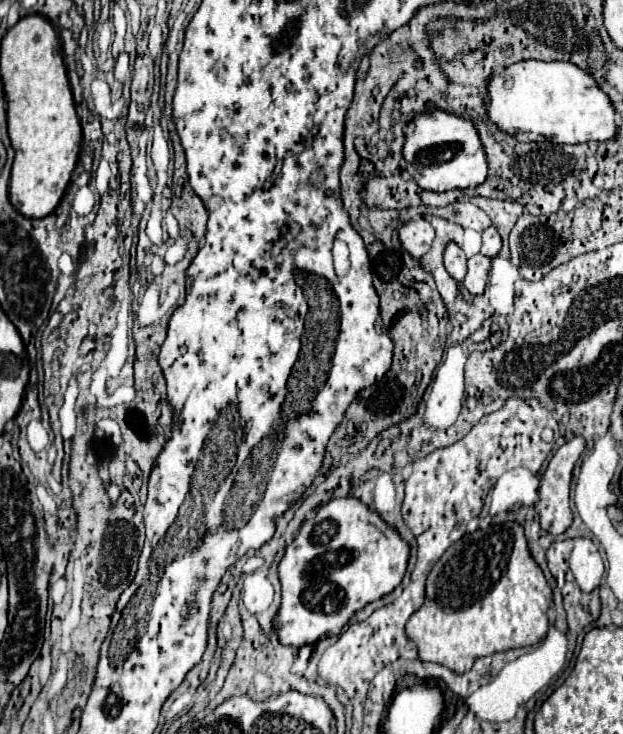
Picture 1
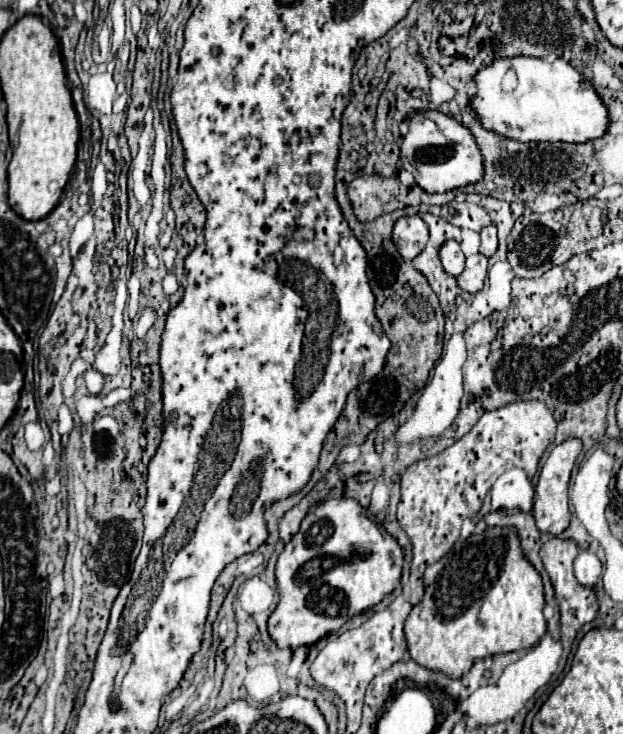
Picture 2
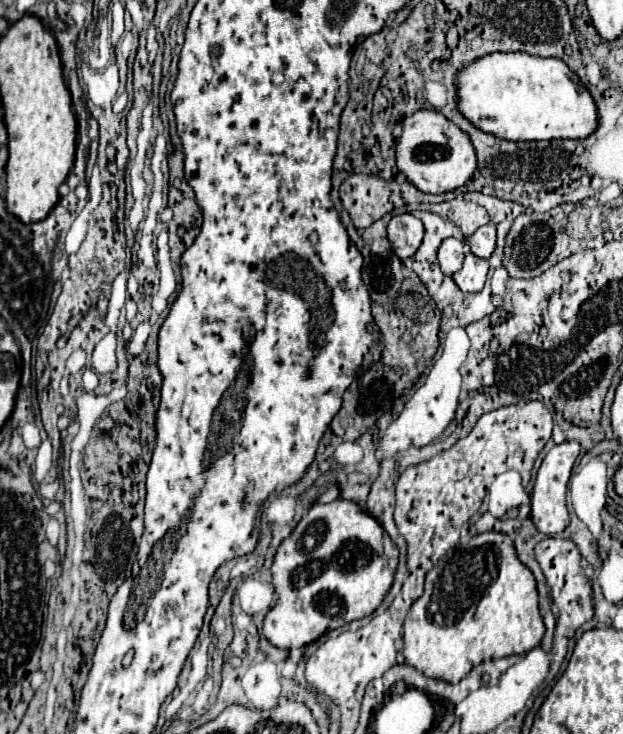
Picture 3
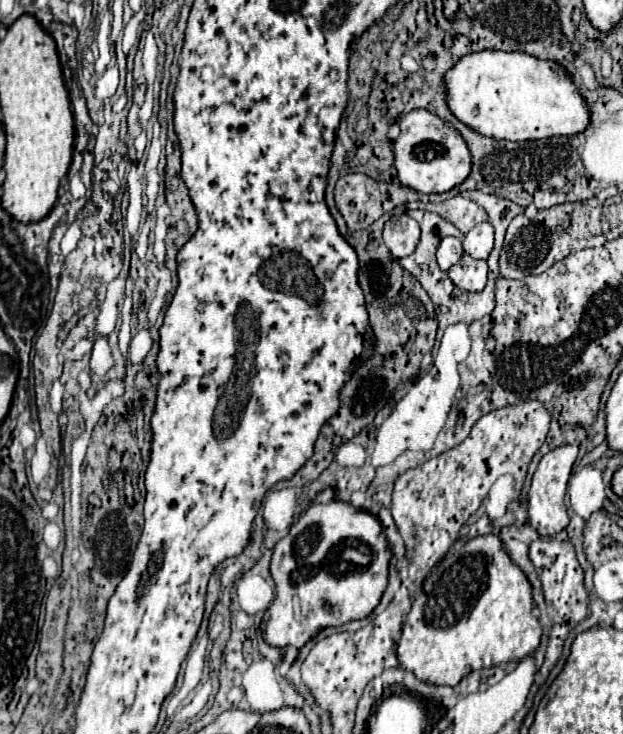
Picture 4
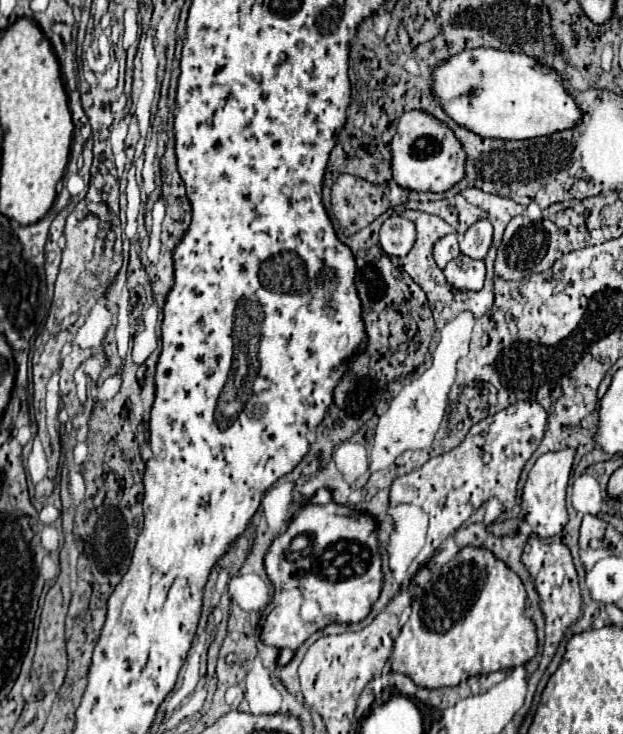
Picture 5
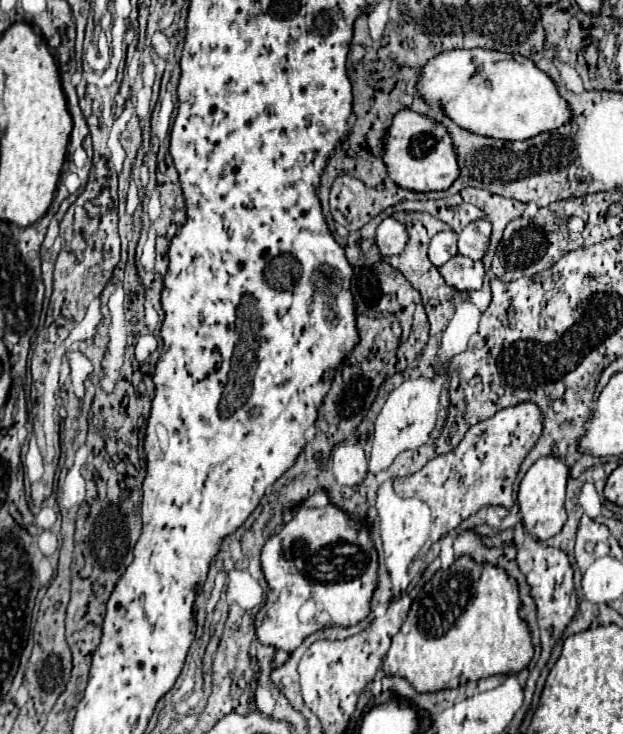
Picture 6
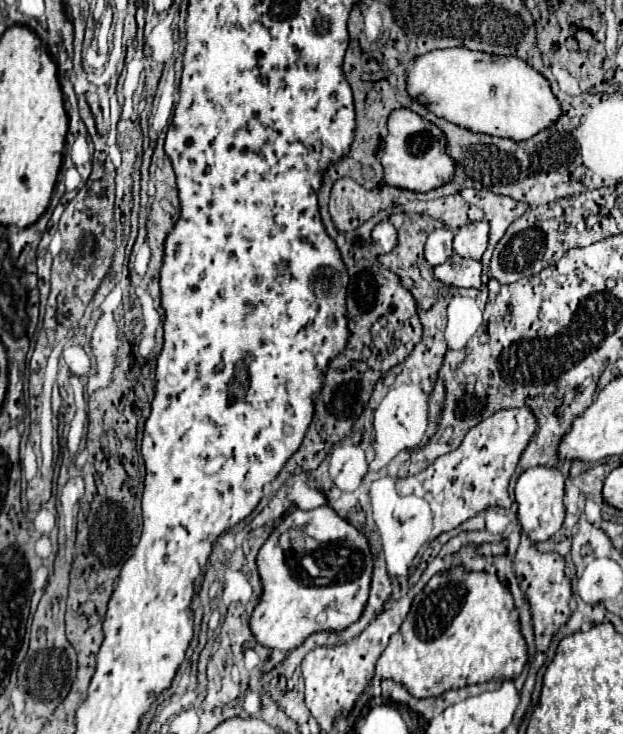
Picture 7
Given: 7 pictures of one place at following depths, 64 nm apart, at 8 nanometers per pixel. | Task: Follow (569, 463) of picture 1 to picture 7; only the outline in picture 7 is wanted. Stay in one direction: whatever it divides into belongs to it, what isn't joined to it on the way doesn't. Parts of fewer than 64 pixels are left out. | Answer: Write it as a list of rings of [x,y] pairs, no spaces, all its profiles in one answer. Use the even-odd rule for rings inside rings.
[[[536,466],[526,472],[516,482],[516,502],[518,502],[518,522],[522,532],[536,544],[554,536],[564,522],[564,478],[556,468]]]

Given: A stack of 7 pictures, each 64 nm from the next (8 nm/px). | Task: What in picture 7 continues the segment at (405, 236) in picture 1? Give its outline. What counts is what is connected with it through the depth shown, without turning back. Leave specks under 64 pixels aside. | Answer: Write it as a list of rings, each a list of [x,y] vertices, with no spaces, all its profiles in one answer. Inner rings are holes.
[[[388,220],[374,226],[372,246],[374,246],[376,254],[388,254],[396,246],[396,228]]]

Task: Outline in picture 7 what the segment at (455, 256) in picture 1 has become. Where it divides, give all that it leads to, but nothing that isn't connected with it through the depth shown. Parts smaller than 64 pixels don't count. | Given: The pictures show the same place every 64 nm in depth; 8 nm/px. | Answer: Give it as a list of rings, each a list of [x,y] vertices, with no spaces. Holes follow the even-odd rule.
[[[438,228],[428,234],[428,240],[424,244],[424,258],[430,266],[438,266],[448,256],[454,254],[452,252],[452,238],[454,238],[454,234],[446,228]]]

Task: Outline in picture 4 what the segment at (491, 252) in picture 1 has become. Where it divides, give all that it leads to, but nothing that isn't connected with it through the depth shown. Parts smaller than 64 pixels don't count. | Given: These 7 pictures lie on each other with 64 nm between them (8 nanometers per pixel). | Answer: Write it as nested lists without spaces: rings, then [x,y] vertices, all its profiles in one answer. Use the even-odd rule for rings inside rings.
[[[488,222],[476,224],[462,240],[462,248],[468,256],[476,260],[486,260],[494,246],[494,228]]]

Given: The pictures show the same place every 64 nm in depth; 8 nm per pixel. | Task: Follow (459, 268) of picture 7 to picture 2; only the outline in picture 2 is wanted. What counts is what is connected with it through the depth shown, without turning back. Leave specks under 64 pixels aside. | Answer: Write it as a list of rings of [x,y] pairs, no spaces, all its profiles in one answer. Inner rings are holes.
[[[474,254],[474,256],[466,258],[466,268],[460,276],[456,276],[456,280],[464,292],[476,294],[482,290],[486,274],[488,274],[488,258]]]

